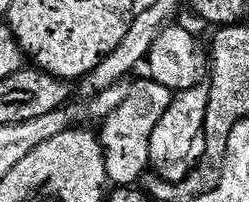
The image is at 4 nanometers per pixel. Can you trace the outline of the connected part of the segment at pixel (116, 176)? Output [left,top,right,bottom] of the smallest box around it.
[99,79,174,186]

